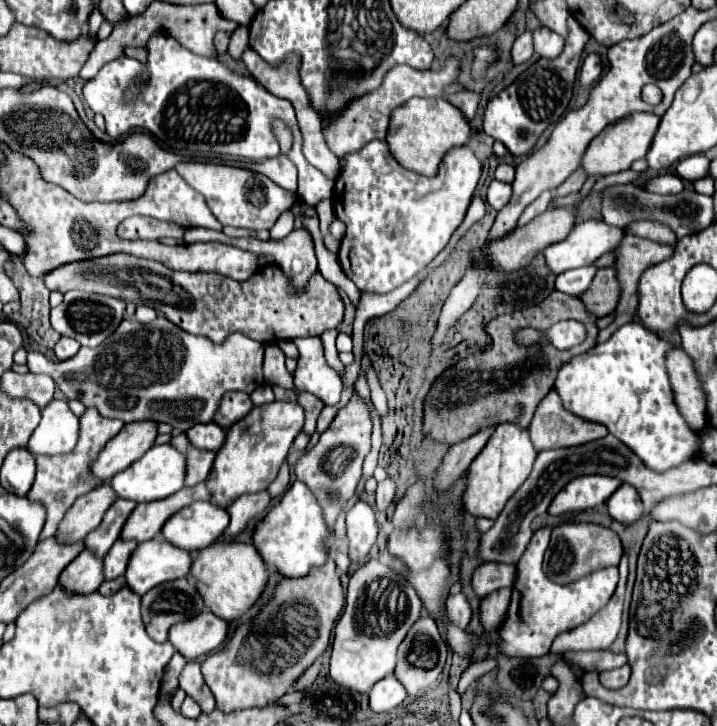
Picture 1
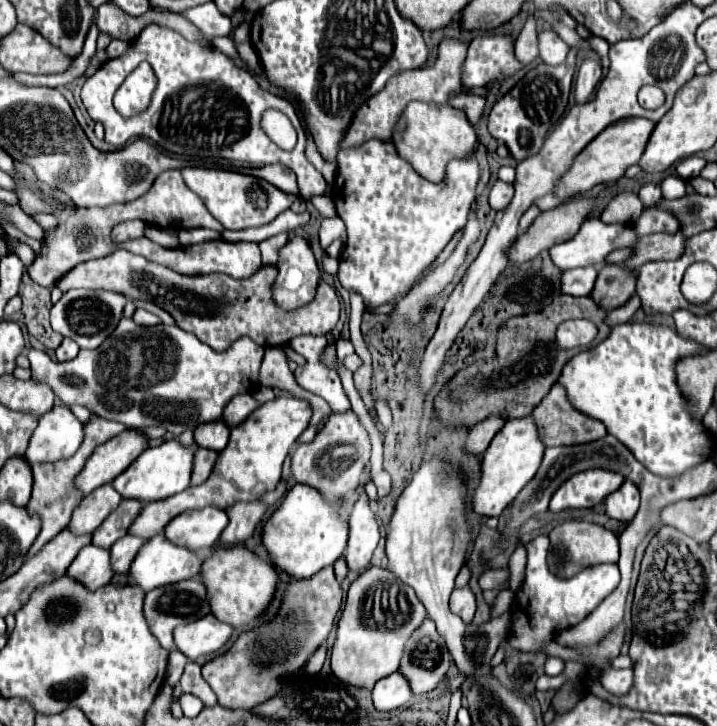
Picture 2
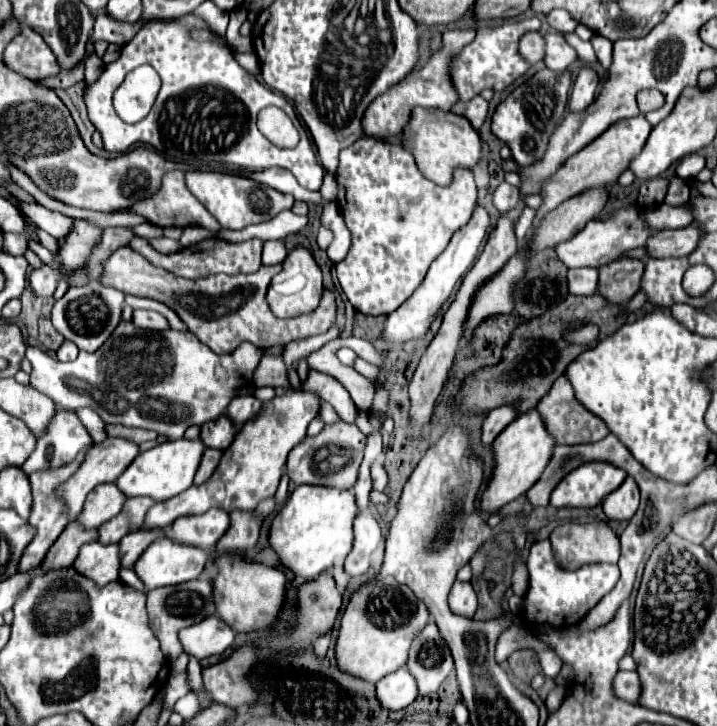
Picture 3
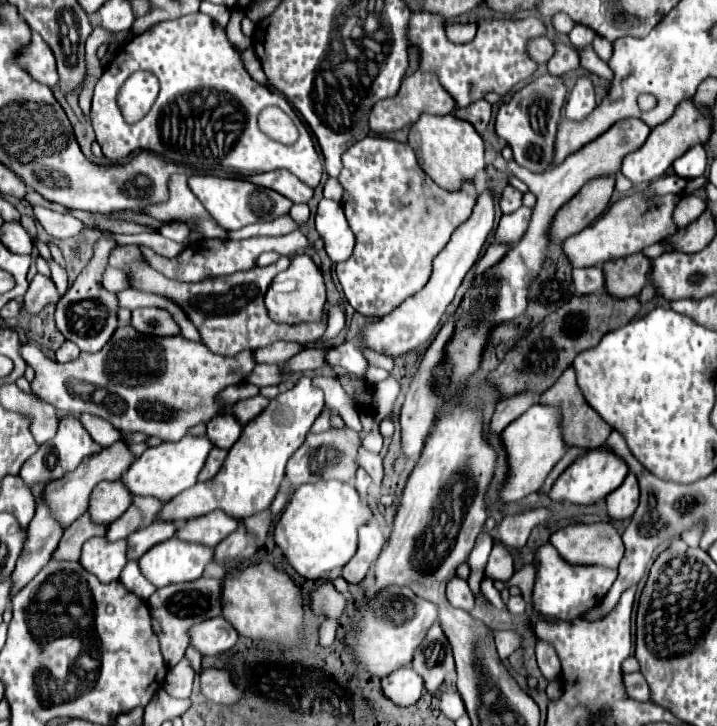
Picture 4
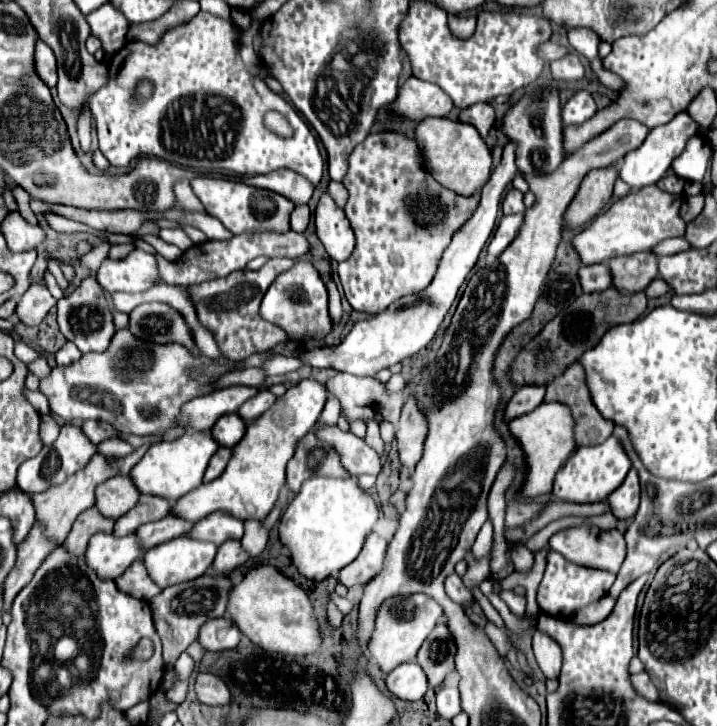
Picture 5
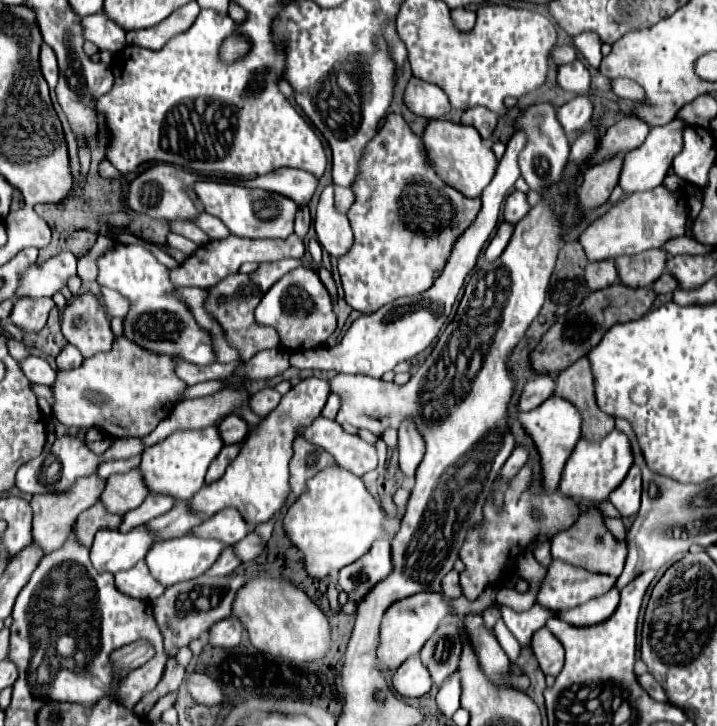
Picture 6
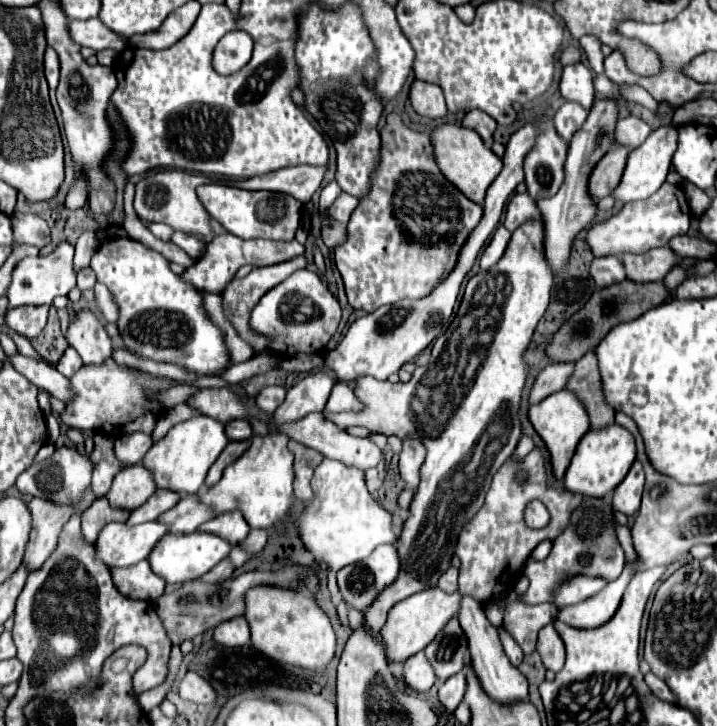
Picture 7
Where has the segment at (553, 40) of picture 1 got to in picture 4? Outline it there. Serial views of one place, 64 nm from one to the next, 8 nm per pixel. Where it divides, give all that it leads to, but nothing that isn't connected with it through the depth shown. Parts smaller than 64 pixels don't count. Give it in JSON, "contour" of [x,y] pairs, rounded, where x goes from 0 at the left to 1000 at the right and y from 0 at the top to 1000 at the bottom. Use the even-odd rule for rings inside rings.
{"contour":[[[773,55],[773,74],[764,83],[764,99],[773,105],[787,105],[789,99],[809,91],[806,72],[795,61],[787,61],[781,55]]]}

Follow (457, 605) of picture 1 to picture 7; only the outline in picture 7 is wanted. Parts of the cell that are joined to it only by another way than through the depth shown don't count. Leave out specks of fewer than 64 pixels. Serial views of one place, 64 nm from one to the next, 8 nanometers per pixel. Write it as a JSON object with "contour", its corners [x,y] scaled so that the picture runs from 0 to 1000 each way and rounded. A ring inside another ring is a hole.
{"contour":[[[628,782],[622,791],[616,791],[614,802],[611,802],[611,810],[630,818],[639,813],[639,785],[636,782]]]}

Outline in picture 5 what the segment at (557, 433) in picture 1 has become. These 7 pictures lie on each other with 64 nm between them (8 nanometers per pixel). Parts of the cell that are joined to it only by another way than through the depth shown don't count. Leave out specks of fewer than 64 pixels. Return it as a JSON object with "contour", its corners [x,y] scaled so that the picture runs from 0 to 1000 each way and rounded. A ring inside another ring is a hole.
{"contour":[[[806,499],[787,510],[787,515],[775,521],[767,532],[762,532],[759,554],[781,554],[795,562],[801,573],[803,614],[840,612],[854,598],[856,584],[851,579],[842,579],[826,556],[815,529],[815,510]]]}

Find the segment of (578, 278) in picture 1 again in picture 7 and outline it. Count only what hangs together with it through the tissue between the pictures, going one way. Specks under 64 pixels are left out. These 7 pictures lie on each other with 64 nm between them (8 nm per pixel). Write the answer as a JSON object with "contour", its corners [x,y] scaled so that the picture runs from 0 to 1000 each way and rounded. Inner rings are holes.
{"contour":[[[862,353],[828,355],[823,366],[823,380],[834,397],[845,397],[845,394],[854,394],[856,388],[870,386],[870,366]]]}

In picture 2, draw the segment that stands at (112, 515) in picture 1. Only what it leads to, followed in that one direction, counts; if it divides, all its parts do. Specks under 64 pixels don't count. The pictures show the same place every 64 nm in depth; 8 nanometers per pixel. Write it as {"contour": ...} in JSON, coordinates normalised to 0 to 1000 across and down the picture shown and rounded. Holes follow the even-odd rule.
{"contour":[[[170,689],[165,700],[156,702],[156,708],[131,730],[128,749],[137,755],[153,755],[165,741],[176,738],[195,700],[198,700],[198,691],[192,689]]]}

